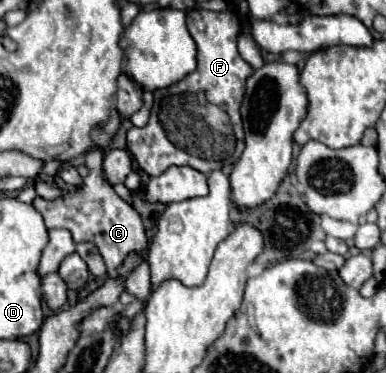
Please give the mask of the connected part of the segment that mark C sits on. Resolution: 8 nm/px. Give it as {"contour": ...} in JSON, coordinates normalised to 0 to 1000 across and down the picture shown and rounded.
{"contour":[[[301,290],[285,295],[285,311],[275,327],[244,338],[233,370],[238,370],[238,397],[218,413],[223,418],[223,450],[228,450],[228,472],[218,477],[212,504],[192,504],[171,531],[150,531],[150,536],[109,536],[109,531],[88,531],[88,552],[93,563],[114,579],[119,611],[176,611],[187,622],[192,649],[238,649],[259,665],[259,681],[280,713],[280,740],[285,745],[306,745],[306,718],[316,713],[321,692],[332,681],[363,681],[368,697],[363,708],[347,718],[342,740],[321,745],[321,777],[337,783],[347,799],[358,799],[363,810],[383,810],[383,794],[394,788],[394,756],[389,756],[389,713],[383,713],[383,638],[378,638],[378,617],[368,601],[363,574],[332,547],[321,542],[295,504],[280,493],[280,483],[269,477],[264,461],[264,429],[269,429],[269,397],[290,381],[301,349],[311,343],[316,316],[306,311]]]}

